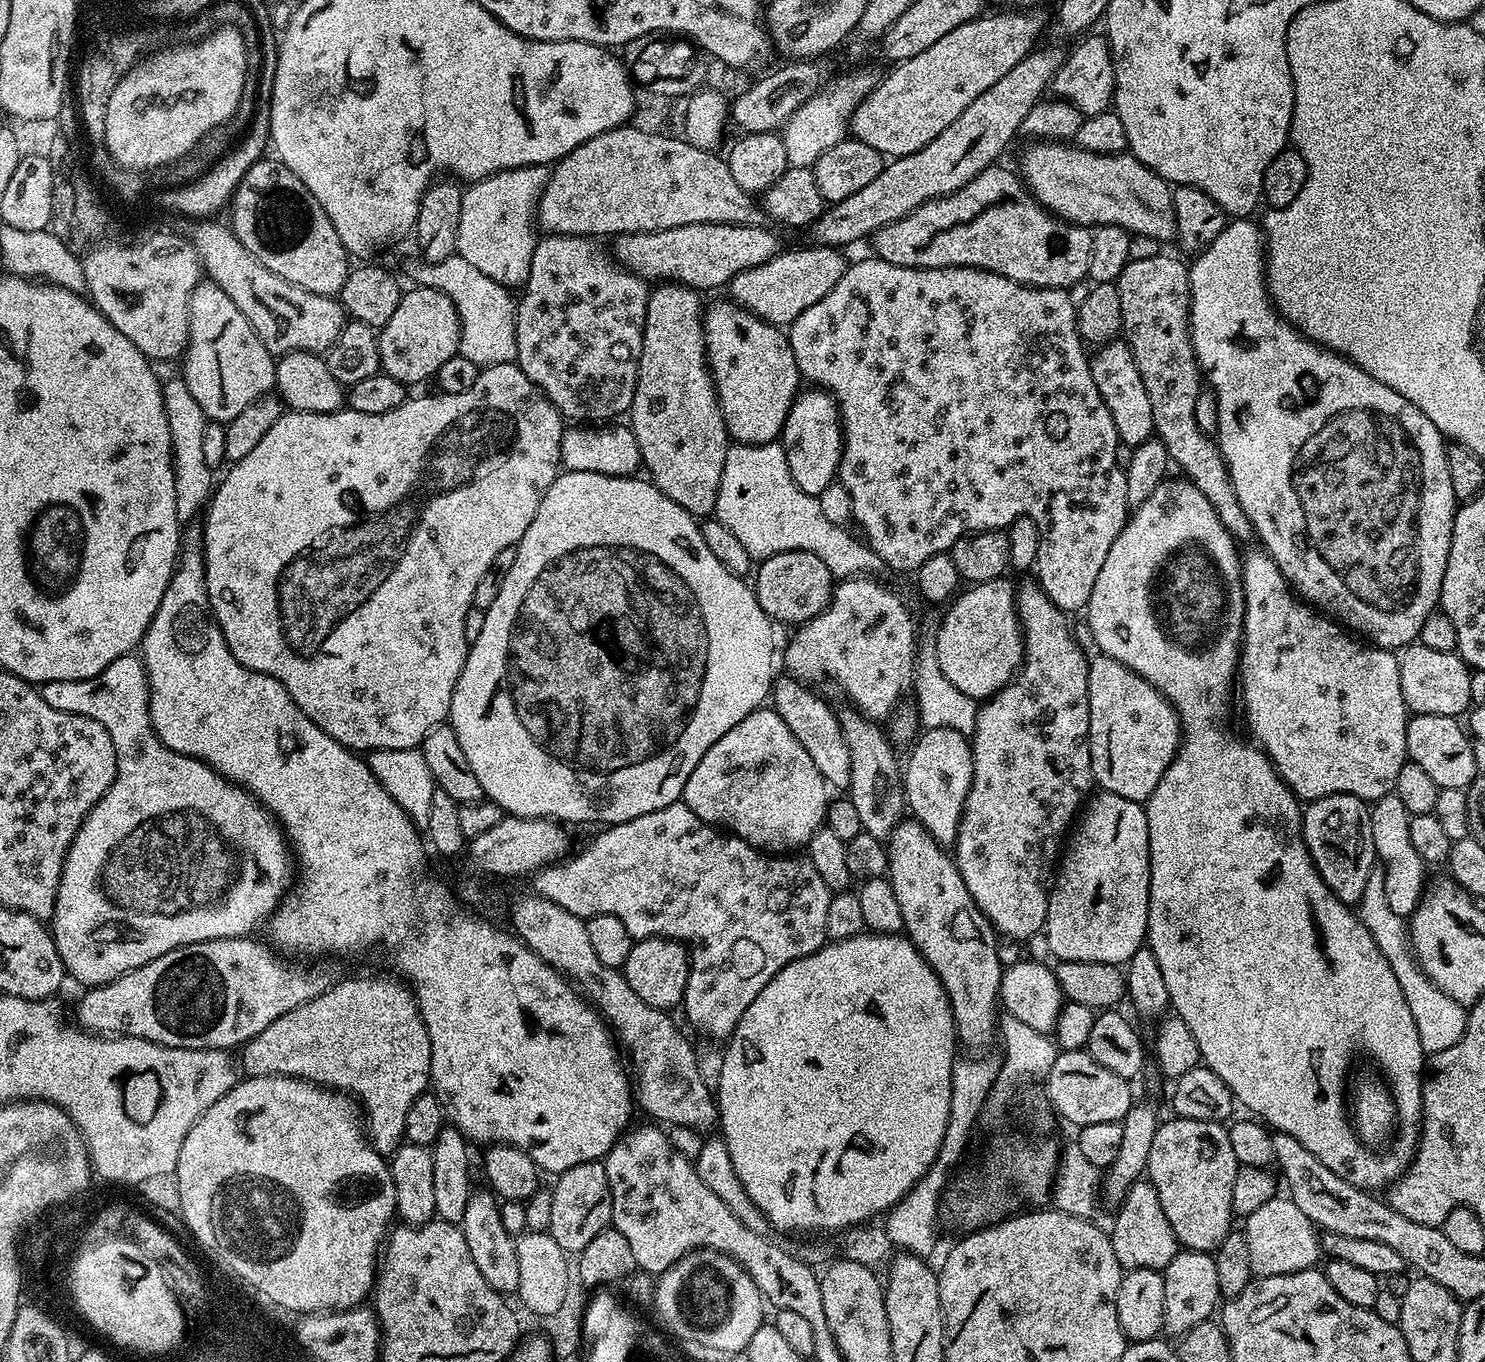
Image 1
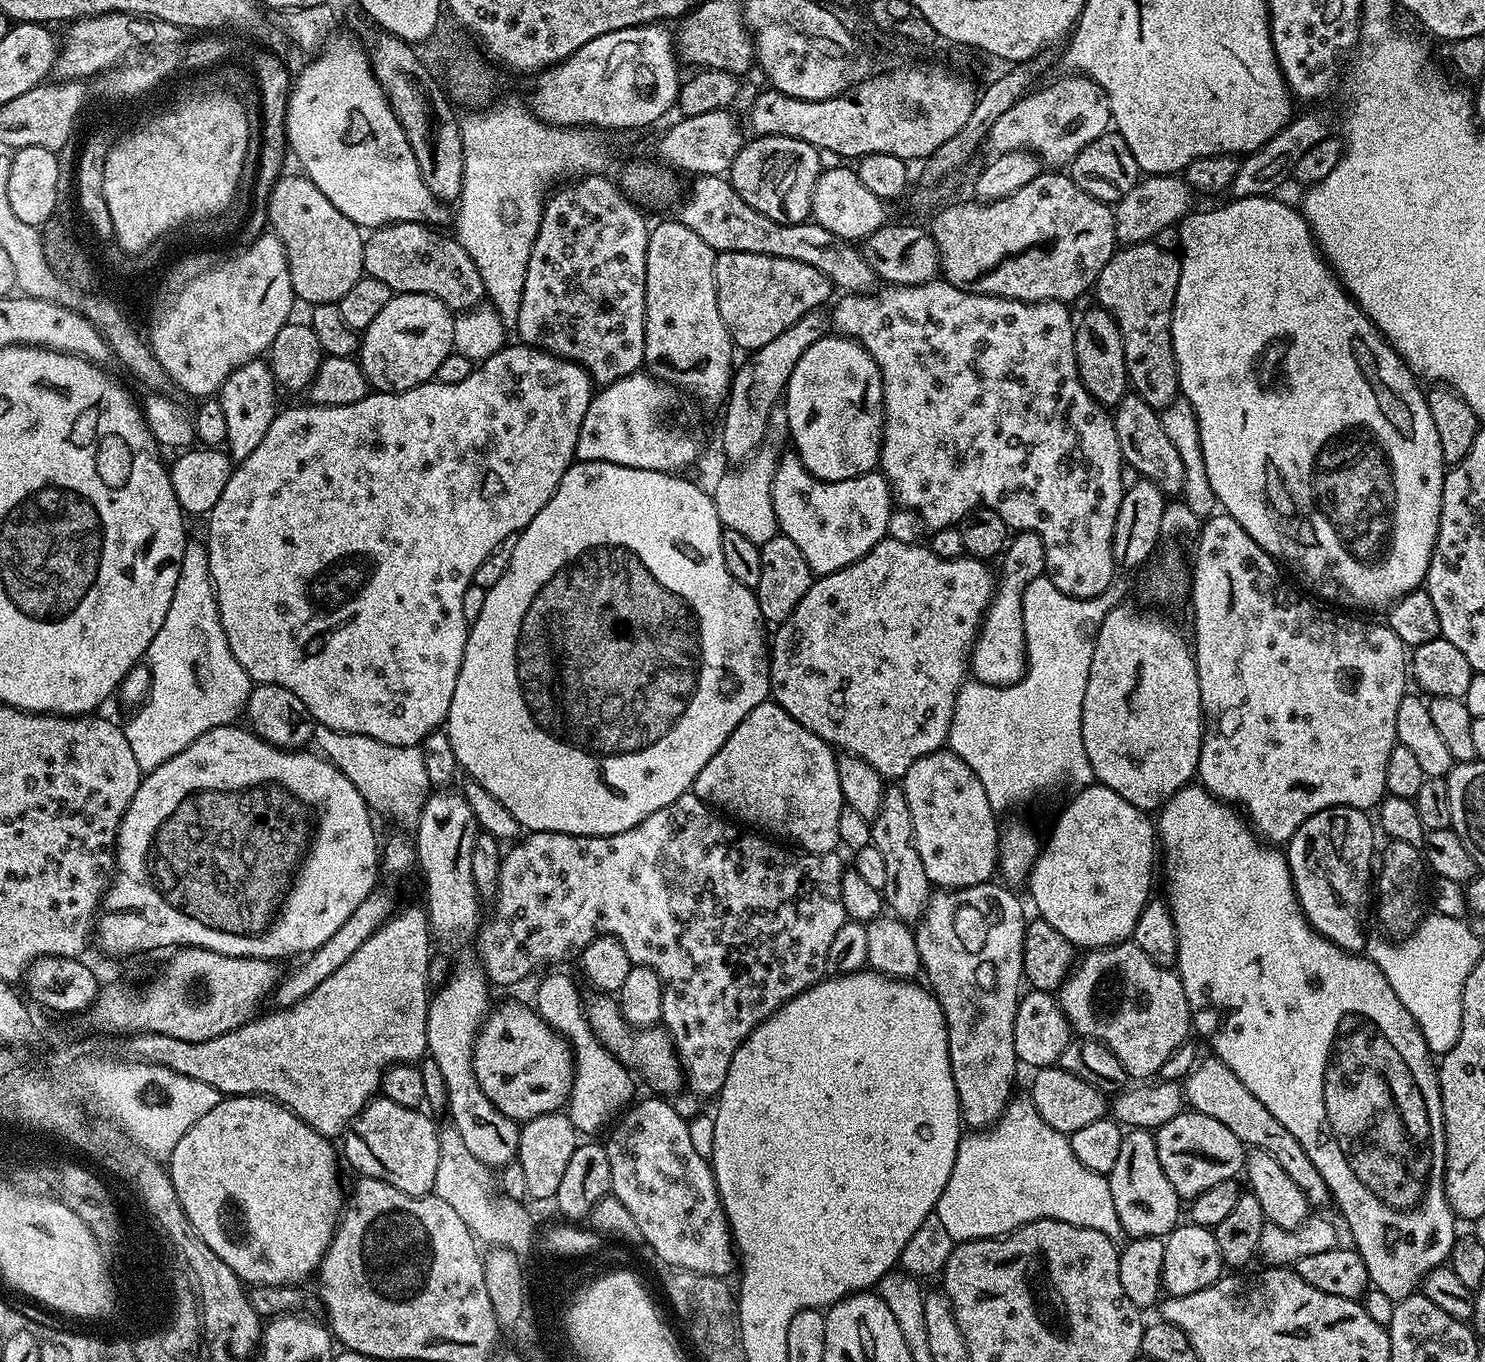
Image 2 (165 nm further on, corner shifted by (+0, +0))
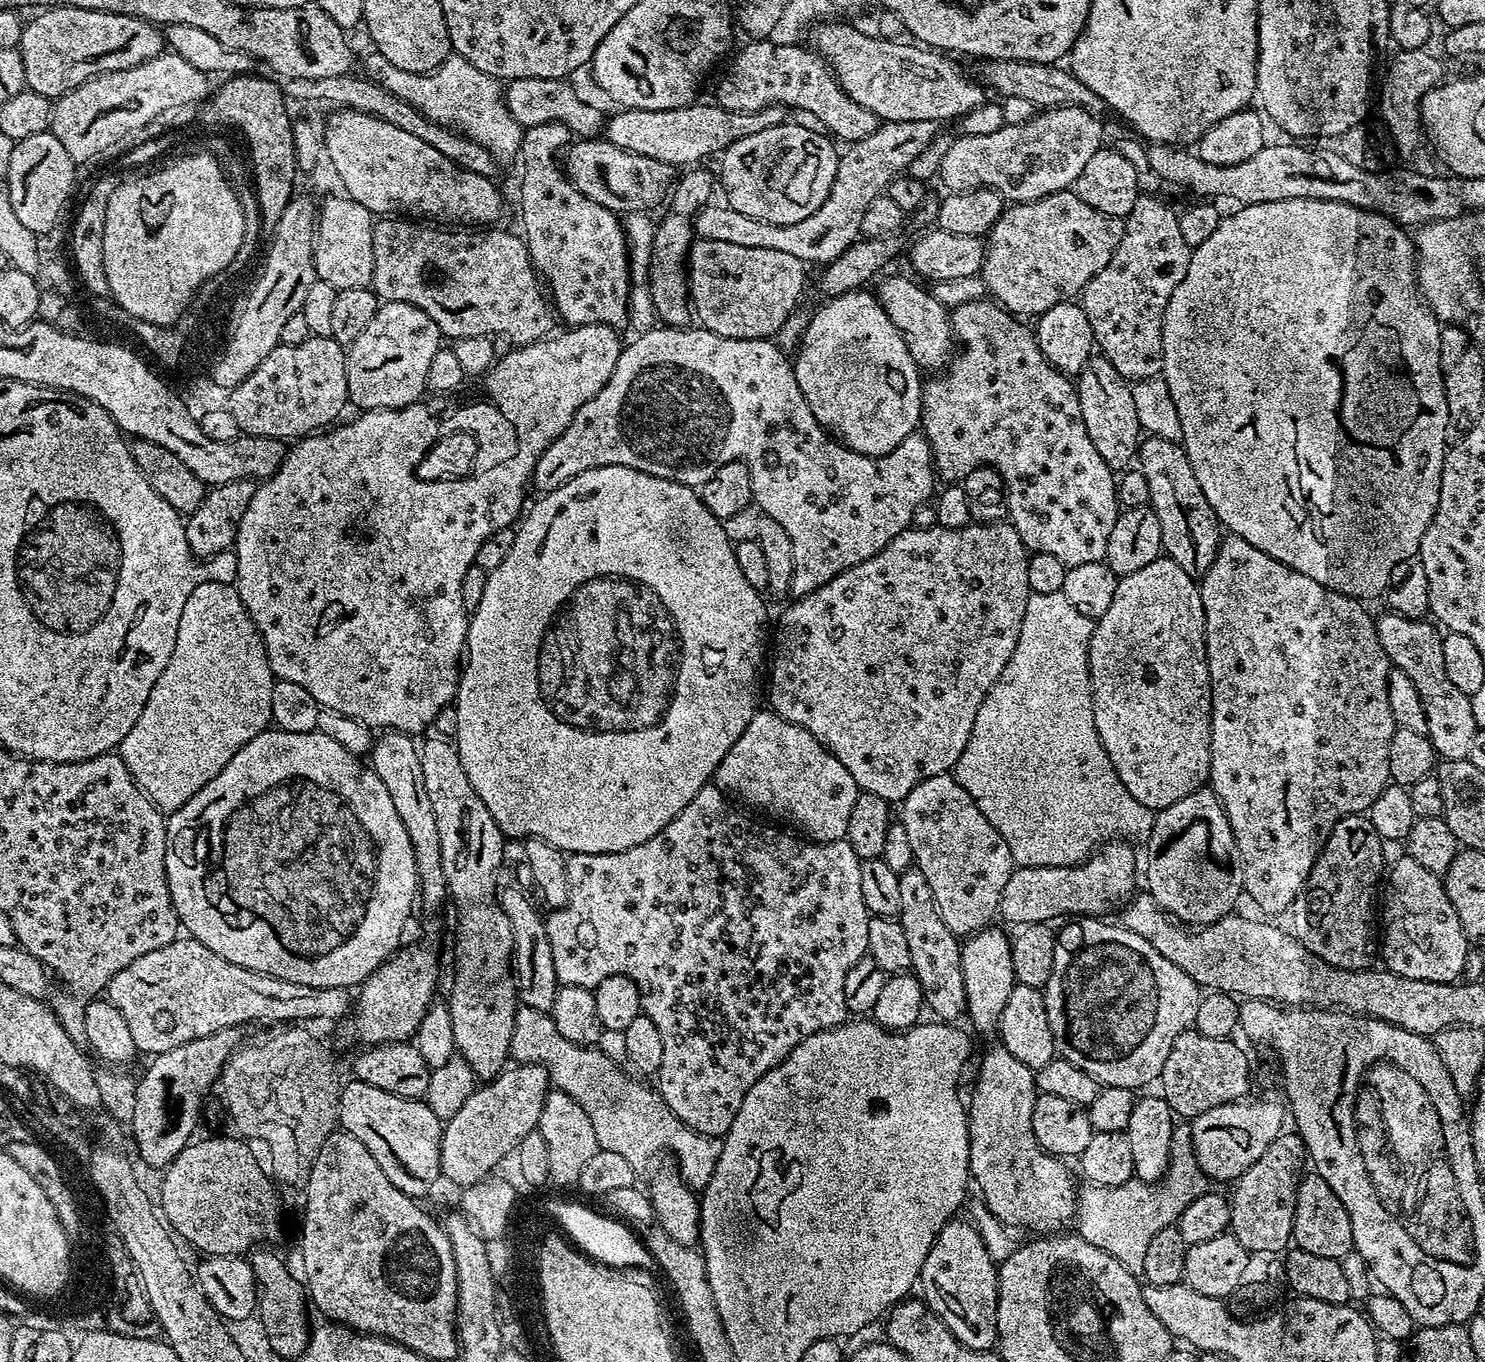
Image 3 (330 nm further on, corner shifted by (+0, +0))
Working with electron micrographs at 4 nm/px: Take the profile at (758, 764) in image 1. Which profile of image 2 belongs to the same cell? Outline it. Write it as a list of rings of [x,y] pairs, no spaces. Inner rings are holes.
[[[765,702],[754,706],[754,710],[750,710],[750,714],[742,718],[742,722],[738,722],[734,734],[726,738],[722,750],[718,750],[718,754],[714,754],[714,758],[710,758],[710,762],[702,766],[691,791],[713,809],[741,816],[749,829],[759,830],[777,841],[811,852],[813,856],[821,856],[827,852],[836,852],[841,847],[838,814],[842,814],[846,805],[838,778],[837,759],[837,753],[831,744],[818,738],[818,734],[806,730],[802,722],[790,718],[790,714],[786,714],[780,704]]]

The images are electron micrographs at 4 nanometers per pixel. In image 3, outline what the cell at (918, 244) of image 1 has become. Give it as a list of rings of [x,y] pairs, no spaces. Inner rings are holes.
[[[1072,190],[1055,192],[1054,194],[1043,196],[1037,200],[1013,203],[1011,206],[1005,207],[1004,213],[998,218],[998,222],[994,222],[994,226],[989,230],[986,237],[982,279],[987,295],[991,297],[995,303],[999,304],[1000,307],[1007,308],[1008,311],[1017,318],[1029,318],[1028,316],[1038,318],[1046,310],[1053,308],[1055,304],[1063,304],[1071,301],[1073,298],[1079,297],[1081,293],[1083,293],[1085,286],[1090,282],[1090,278],[1094,278],[1094,274],[1098,270],[1102,270],[1102,266],[1106,266],[1106,262],[1110,262],[1110,258],[1114,254],[1118,242],[1122,242],[1123,233],[1124,220],[1121,219],[1121,217],[1095,212],[1090,206],[1086,206],[1086,202],[1082,202],[1082,198],[1078,198],[1075,191]]]

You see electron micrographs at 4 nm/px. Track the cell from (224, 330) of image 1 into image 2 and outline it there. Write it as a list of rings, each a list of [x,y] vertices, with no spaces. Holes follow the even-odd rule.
[[[260,358],[238,366],[221,386],[218,399],[226,413],[226,448],[233,461],[239,462],[254,454],[262,438],[266,438],[266,430],[270,430],[270,422],[274,422],[278,411],[276,392],[278,385],[272,377],[272,368]]]

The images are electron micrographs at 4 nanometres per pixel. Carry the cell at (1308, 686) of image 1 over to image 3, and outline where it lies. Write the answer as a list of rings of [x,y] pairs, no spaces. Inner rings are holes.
[[[1228,534],[1221,539],[1214,560],[1204,571],[1199,585],[1204,607],[1208,673],[1212,683],[1212,757],[1208,780],[1230,824],[1236,843],[1234,852],[1238,857],[1238,876],[1244,879],[1249,898],[1264,912],[1287,913],[1296,899],[1302,877],[1312,867],[1314,859],[1313,849],[1304,848],[1304,844],[1315,845],[1325,825],[1339,820],[1341,816],[1367,813],[1374,798],[1378,798],[1378,794],[1382,794],[1384,787],[1390,783],[1390,738],[1397,728],[1388,697],[1390,661],[1376,633],[1374,616],[1360,605],[1363,603],[1357,597],[1344,596],[1314,582],[1314,578],[1306,578],[1306,574],[1270,558],[1270,554],[1258,550],[1258,546],[1250,546],[1250,542],[1241,536]]]

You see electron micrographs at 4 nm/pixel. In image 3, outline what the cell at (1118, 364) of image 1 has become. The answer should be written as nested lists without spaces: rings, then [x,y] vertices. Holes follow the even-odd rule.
[[[1145,435],[1138,447],[1138,470],[1146,478],[1146,486],[1150,486],[1148,504],[1158,514],[1162,549],[1167,559],[1178,562],[1178,566],[1193,578],[1203,577],[1220,545],[1222,525],[1210,502],[1206,502],[1202,486],[1198,486],[1190,458],[1186,458],[1183,447],[1169,437]]]

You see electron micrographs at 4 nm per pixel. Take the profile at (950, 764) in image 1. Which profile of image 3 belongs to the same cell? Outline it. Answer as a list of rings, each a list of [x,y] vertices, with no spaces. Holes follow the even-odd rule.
[[[952,774],[930,776],[918,782],[899,801],[898,808],[898,822],[906,828],[914,868],[932,891],[935,911],[952,934],[975,929],[976,919],[991,900],[993,903],[1000,885],[1014,867],[1002,834],[986,822],[986,814],[978,810],[976,800],[966,794]]]

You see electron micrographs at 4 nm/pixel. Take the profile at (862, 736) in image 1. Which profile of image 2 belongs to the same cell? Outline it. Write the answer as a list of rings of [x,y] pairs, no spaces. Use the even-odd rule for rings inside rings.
[[[885,787],[881,809],[872,820],[871,844],[882,853],[886,865],[886,886],[882,889],[885,905],[893,917],[899,917],[909,926],[915,925],[926,910],[934,885],[926,878],[926,866],[922,866],[922,857],[918,855],[914,822],[910,818],[910,806],[906,806],[903,787]]]

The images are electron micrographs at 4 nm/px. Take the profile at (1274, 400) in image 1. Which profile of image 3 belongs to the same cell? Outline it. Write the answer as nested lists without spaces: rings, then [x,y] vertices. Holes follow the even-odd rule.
[[[1282,198],[1272,202],[1246,204],[1235,210],[1237,212],[1230,213],[1228,217],[1225,215],[1220,218],[1214,232],[1200,245],[1192,248],[1192,256],[1188,259],[1186,266],[1186,274],[1182,278],[1182,282],[1178,282],[1178,286],[1164,311],[1164,325],[1162,326],[1164,371],[1162,379],[1170,390],[1170,398],[1174,398],[1174,410],[1178,410],[1178,422],[1182,422],[1182,434],[1179,439],[1182,441],[1184,453],[1186,458],[1190,458],[1190,466],[1194,466],[1194,475],[1198,477],[1198,486],[1202,486],[1202,494],[1206,494],[1206,502],[1210,502],[1217,520],[1231,535],[1246,538],[1246,542],[1250,542],[1250,546],[1258,546],[1258,550],[1270,554],[1270,558],[1306,574],[1306,578],[1314,578],[1314,582],[1318,582],[1335,592],[1341,592],[1344,596],[1365,598],[1364,596],[1376,596],[1379,592],[1381,595],[1387,589],[1388,581],[1392,579],[1394,566],[1398,566],[1398,562],[1419,553],[1422,534],[1426,534],[1426,526],[1430,526],[1438,506],[1442,462],[1446,451],[1444,439],[1447,438],[1448,432],[1450,433],[1446,394],[1442,386],[1440,363],[1438,362],[1441,325],[1422,303],[1419,295],[1411,287],[1408,289],[1400,281],[1400,276],[1396,273],[1396,264],[1392,261],[1392,256],[1388,251],[1392,248],[1392,240],[1399,238],[1399,230],[1401,231],[1401,229],[1383,212],[1373,212],[1346,202],[1319,200],[1318,198]]]

